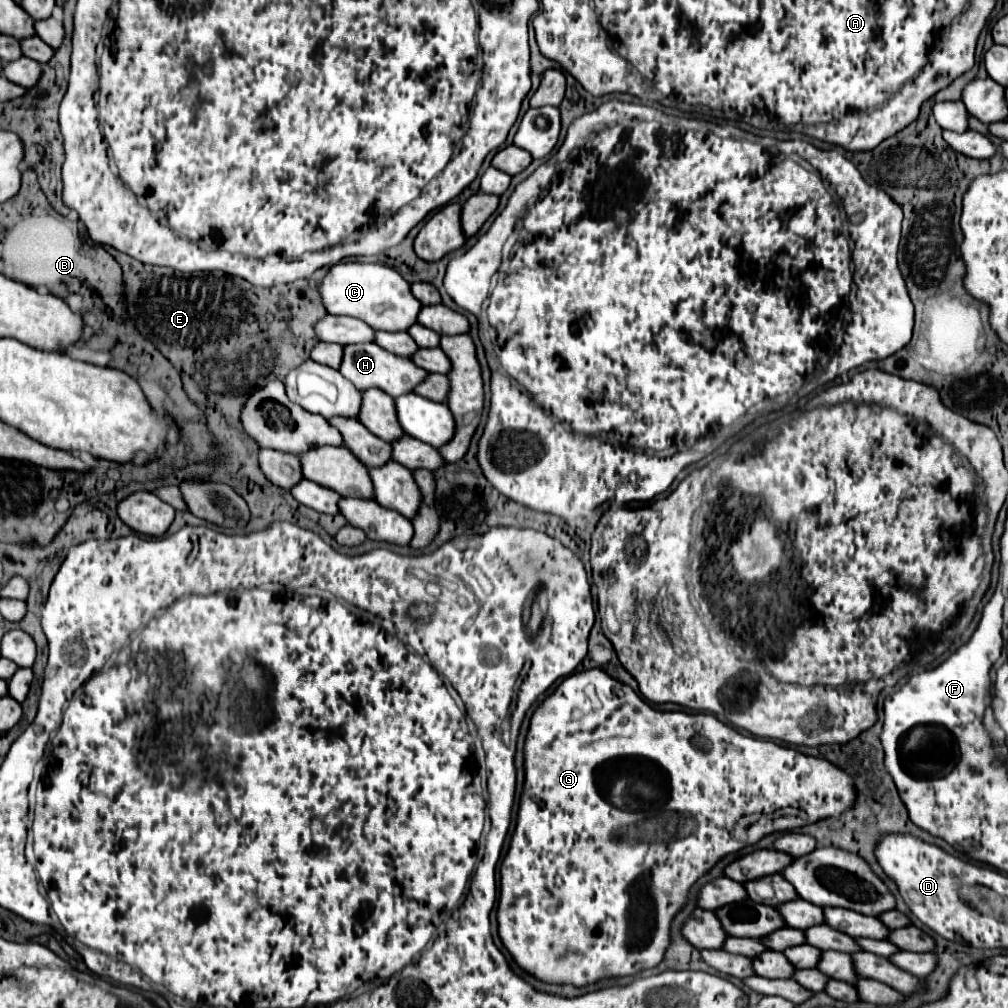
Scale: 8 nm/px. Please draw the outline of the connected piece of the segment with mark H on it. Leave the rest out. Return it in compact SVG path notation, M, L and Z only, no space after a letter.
M375 343L345 345L343 347L343 361L341 361L339 373L343 377L347 377L357 389L377 387L377 389L389 393L391 397L397 397L401 393L413 391L413 385L417 385L417 381L421 381L421 377L425 377L425 371L421 367L413 365L411 359L399 357L395 353L389 353L389 351L385 351L383 347L379 347Z

